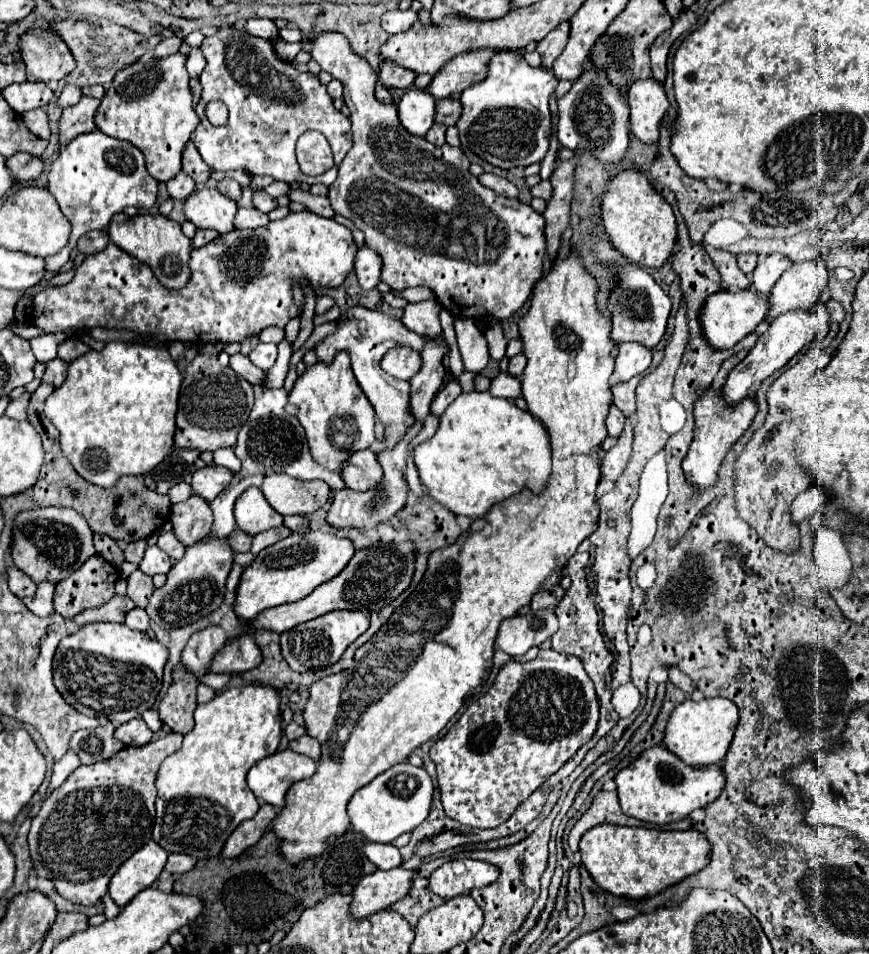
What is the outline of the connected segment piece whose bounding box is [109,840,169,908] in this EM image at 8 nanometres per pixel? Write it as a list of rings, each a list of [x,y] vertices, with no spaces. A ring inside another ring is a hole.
[[[149,840],[141,850],[137,850],[121,868],[115,872],[113,880],[109,882],[109,896],[113,902],[123,908],[127,906],[141,890],[149,888],[167,862],[167,852],[157,842]]]

